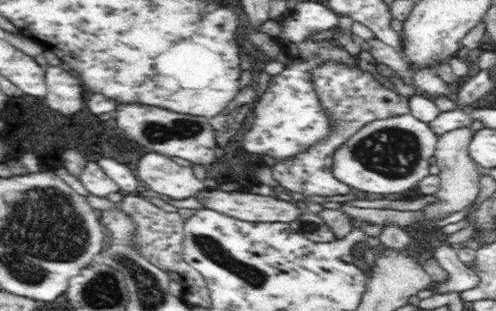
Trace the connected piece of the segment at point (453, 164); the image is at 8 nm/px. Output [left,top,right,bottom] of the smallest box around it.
[423,124,480,220]

